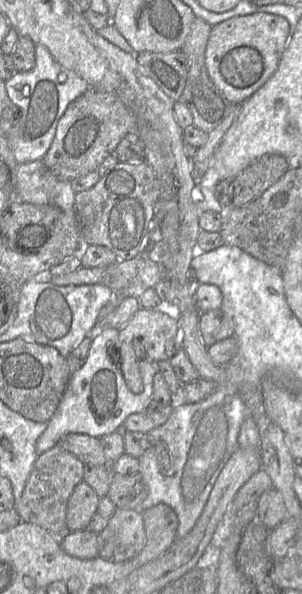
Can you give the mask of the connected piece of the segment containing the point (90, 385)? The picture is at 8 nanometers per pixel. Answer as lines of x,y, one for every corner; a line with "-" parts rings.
101,326
92,336
85,364
71,374
57,410
48,421
46,430
36,441
38,455
56,446
67,434
80,433
101,438
118,430
127,417
148,409
153,394
153,378
159,372
158,362
138,361
143,390
135,394
129,390
116,358
119,330

